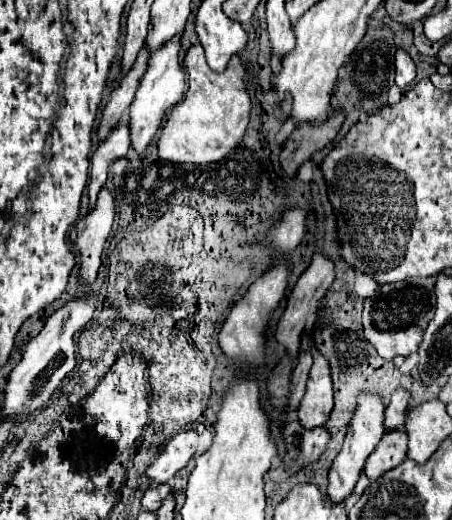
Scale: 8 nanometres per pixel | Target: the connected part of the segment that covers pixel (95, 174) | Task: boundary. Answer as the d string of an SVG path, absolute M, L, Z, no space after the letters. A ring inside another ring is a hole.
M120 121L110 137L100 143L100 147L94 151L90 159L90 185L88 185L88 195L90 195L90 207L94 207L94 201L98 197L98 191L106 183L106 171L108 165L120 157L124 157L130 149L130 127L128 121Z

